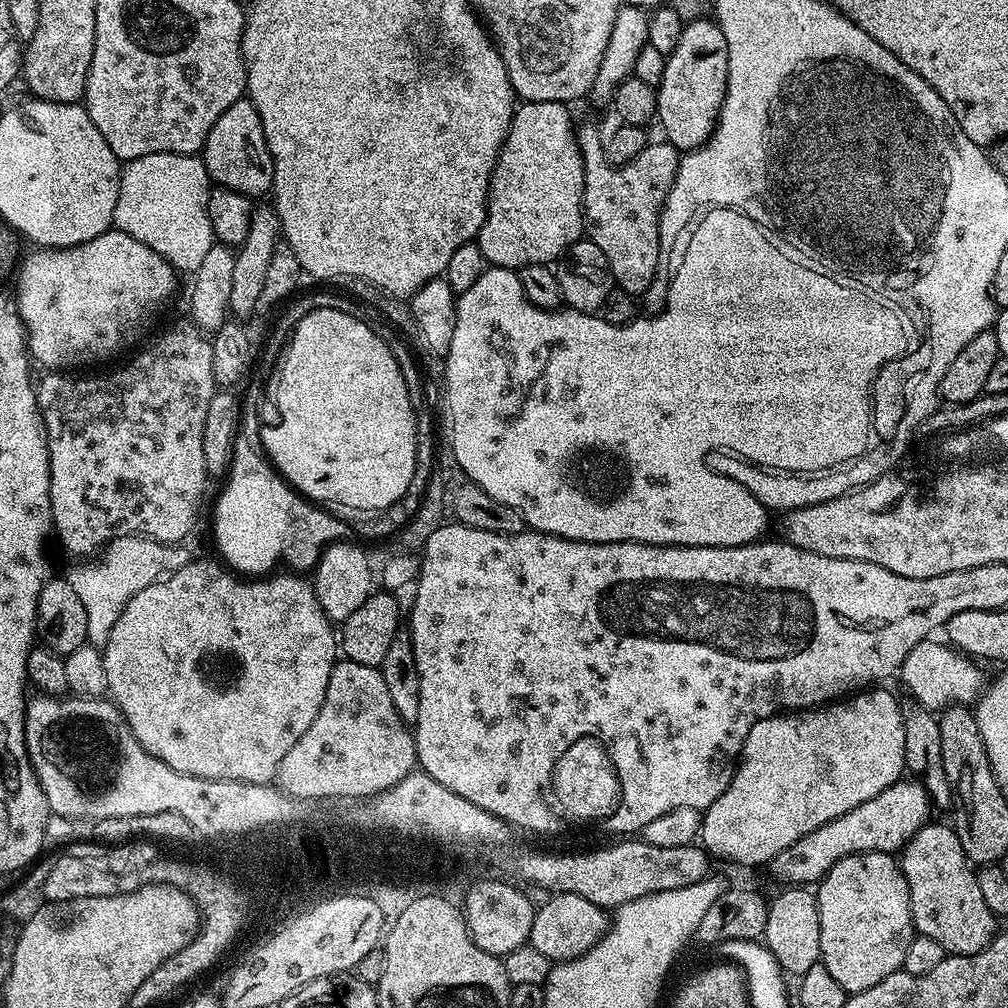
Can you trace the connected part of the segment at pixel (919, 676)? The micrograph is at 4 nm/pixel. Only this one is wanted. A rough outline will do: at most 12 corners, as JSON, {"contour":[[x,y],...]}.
{"contour":[[918,642],[898,680],[923,708],[972,706],[985,687],[975,659]]}

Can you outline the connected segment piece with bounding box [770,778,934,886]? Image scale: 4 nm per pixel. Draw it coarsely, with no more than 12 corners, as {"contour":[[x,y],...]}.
{"contour":[[901,778],[774,857],[788,886],[842,858],[899,853],[929,823],[923,784]]}

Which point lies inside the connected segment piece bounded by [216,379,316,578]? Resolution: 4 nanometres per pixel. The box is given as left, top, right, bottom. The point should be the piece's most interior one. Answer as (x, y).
(258, 517)

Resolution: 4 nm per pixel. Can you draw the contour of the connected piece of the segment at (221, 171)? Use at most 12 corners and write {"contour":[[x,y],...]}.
{"contour":[[247,98],[214,122],[202,149],[213,185],[272,191],[272,155]]}

